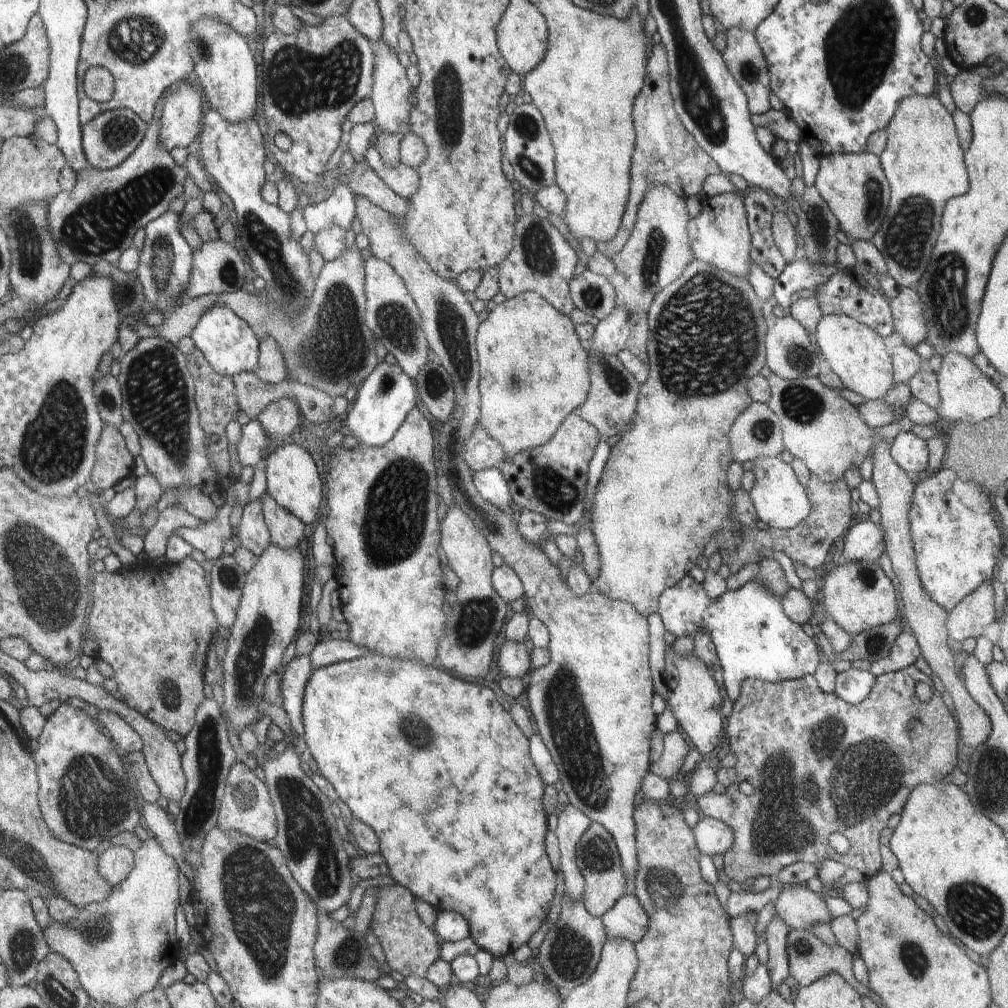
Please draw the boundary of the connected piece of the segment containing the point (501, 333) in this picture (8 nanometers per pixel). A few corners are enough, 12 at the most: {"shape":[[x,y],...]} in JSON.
{"shape":[[535,292],[482,317],[479,424],[507,458],[590,390],[569,316]]}

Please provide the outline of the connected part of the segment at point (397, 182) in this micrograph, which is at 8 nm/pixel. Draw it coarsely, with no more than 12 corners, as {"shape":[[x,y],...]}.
{"shape":[[372,143],[364,159],[402,198],[420,188],[415,168],[388,166]]}

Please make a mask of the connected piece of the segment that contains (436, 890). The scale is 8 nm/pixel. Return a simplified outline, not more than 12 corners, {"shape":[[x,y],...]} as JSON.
{"shape":[[370,653],[302,737],[389,875],[494,959],[554,901],[490,688]]}

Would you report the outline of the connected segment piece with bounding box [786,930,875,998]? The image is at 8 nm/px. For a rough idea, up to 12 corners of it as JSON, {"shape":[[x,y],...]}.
{"shape":[[814,933],[786,938],[797,987],[836,973],[859,995],[875,998],[852,972],[853,954]]}

